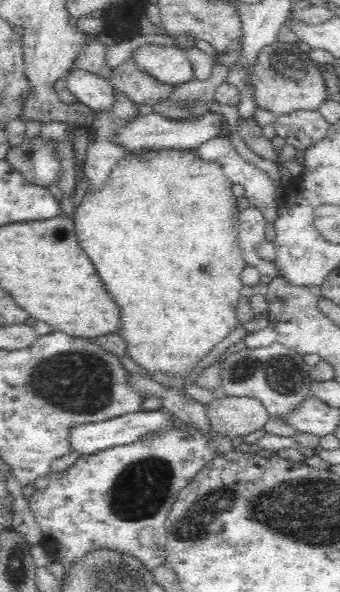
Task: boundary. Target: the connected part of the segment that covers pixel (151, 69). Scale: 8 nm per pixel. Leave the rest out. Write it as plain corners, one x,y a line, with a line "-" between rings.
142,44
130,57
140,71
155,78
155,81
174,86
193,80
192,64
187,55
176,46

